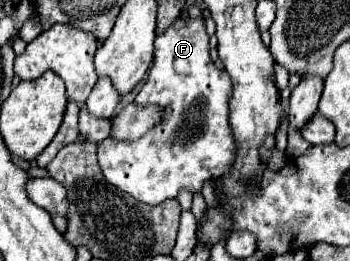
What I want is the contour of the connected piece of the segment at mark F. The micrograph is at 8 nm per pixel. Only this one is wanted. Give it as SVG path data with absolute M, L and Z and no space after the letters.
M178 18L164 34L156 36L154 62L148 72L146 82L136 94L136 104L172 104L172 114L168 122L158 124L146 136L136 142L124 144L106 138L98 144L98 162L106 176L106 180L120 188L122 192L134 196L136 200L156 206L168 198L176 198L180 188L188 188L190 192L200 192L204 180L220 178L228 172L234 154L234 140L228 124L228 98L230 98L232 82L226 70L218 70L208 54L208 34L202 18Z

